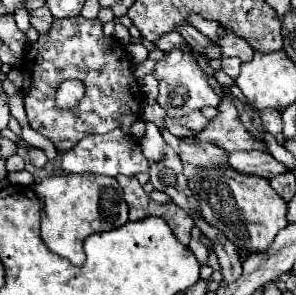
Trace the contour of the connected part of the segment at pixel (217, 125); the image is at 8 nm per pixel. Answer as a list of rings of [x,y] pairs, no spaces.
[[[233,96],[229,98],[221,98],[221,104],[217,106],[217,110],[221,112],[215,120],[211,120],[211,124],[205,128],[203,134],[199,134],[195,138],[195,146],[205,142],[205,140],[211,140],[213,146],[217,148],[223,148],[227,152],[233,152],[233,150],[265,150],[265,144],[249,134],[239,116],[237,116],[237,108],[233,104]]]

